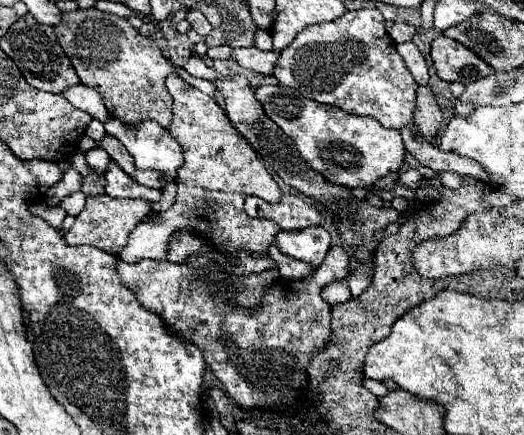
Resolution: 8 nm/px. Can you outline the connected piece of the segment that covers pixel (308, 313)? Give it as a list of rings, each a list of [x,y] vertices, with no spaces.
[[[333,245],[327,251],[325,261],[317,267],[315,275],[299,281],[291,279],[279,279],[271,285],[269,293],[263,297],[261,309],[257,313],[239,311],[229,305],[229,293],[225,289],[217,289],[209,285],[207,277],[201,271],[193,271],[185,263],[169,263],[169,261],[137,261],[133,265],[125,261],[117,261],[115,269],[119,279],[135,293],[137,301],[149,309],[151,313],[159,315],[169,329],[173,329],[175,335],[187,337],[193,341],[203,357],[205,363],[213,369],[217,379],[225,385],[225,391],[229,397],[233,397],[241,407],[245,409],[283,409],[295,403],[297,399],[303,399],[305,389],[309,385],[309,359],[315,353],[321,353],[321,349],[327,347],[327,343],[333,339],[331,333],[331,305],[323,301],[321,291],[333,281],[343,281],[349,277],[349,255],[341,245]]]

